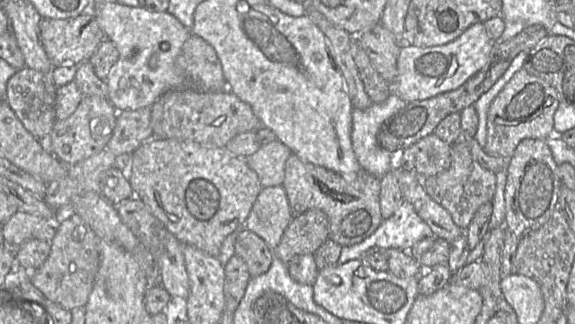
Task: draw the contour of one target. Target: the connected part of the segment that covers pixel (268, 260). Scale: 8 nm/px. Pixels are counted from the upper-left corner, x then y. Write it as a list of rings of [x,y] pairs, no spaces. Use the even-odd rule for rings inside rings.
[[[247,229],[238,234],[234,249],[235,255],[246,263],[251,278],[268,271],[275,257],[273,249],[260,236]]]

